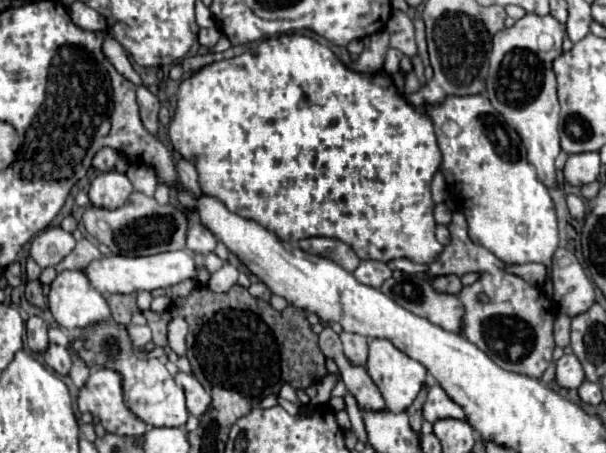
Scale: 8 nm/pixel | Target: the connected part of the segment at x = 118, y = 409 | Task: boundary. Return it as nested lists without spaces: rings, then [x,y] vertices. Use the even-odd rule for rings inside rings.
[[[97,368],[89,374],[87,384],[81,388],[79,392],[79,412],[85,414],[89,412],[93,418],[99,418],[99,422],[103,424],[103,428],[109,434],[117,434],[117,436],[141,436],[147,430],[147,424],[141,422],[137,416],[133,416],[129,412],[129,408],[123,402],[123,394],[121,394],[121,380],[115,374],[115,370],[109,368]]]

